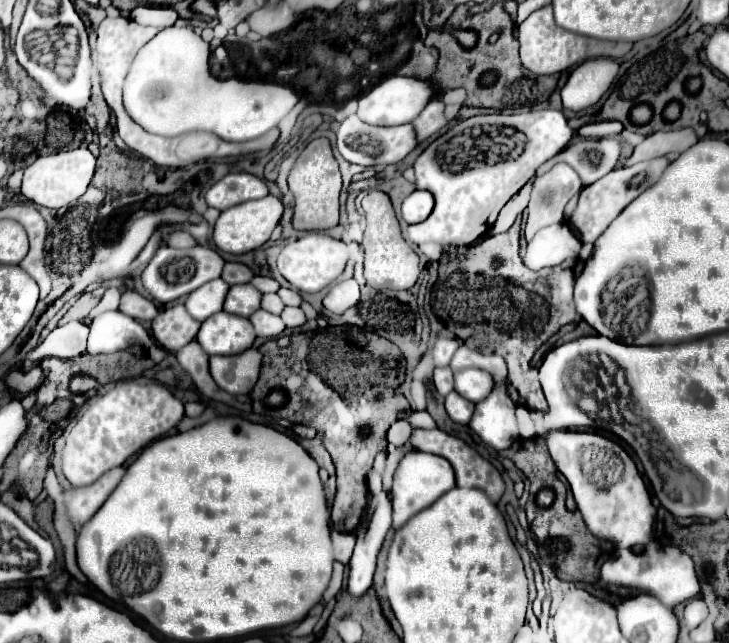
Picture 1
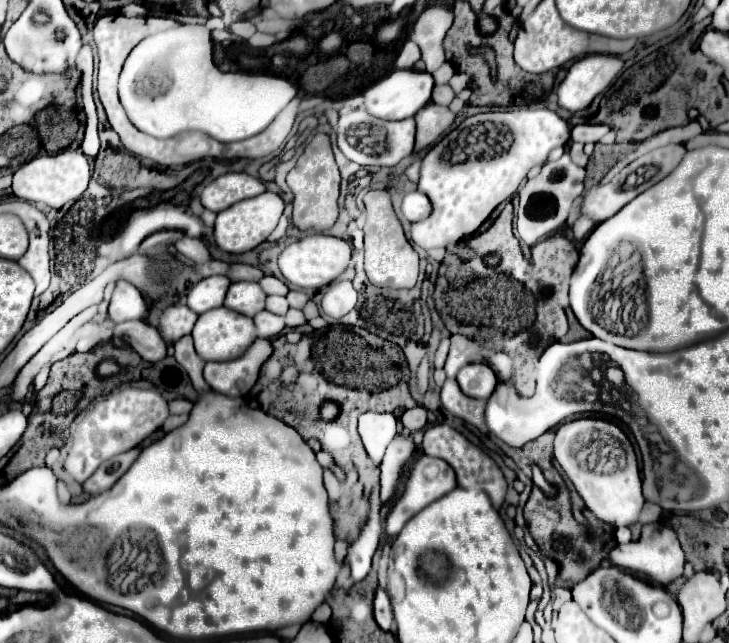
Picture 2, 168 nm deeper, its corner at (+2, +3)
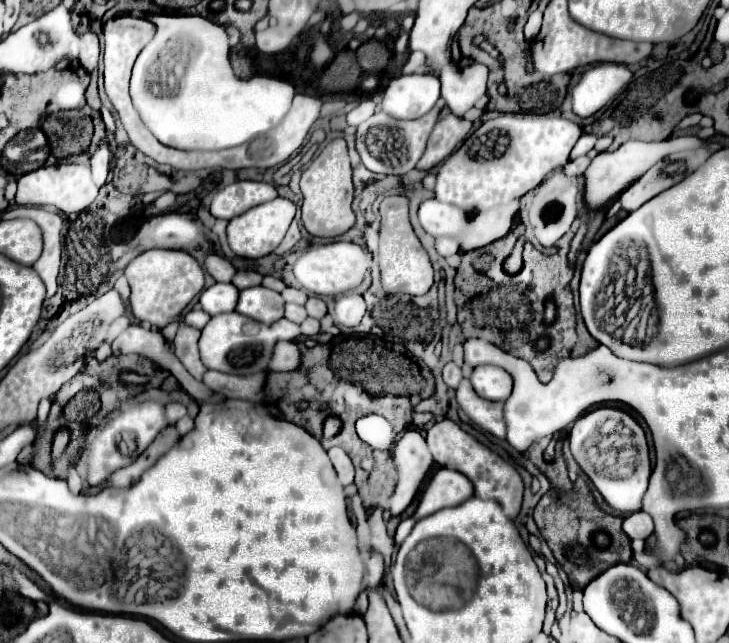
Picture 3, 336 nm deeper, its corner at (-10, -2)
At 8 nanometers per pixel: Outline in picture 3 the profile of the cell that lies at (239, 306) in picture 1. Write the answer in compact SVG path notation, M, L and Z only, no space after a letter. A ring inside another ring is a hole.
M262 285L248 287L248 289L240 291L236 311L254 321L270 325L284 317L284 299L280 293L266 289Z

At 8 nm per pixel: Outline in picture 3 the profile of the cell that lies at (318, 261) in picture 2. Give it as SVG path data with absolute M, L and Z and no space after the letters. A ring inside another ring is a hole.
M334 241L334 243L324 243L318 245L298 257L294 263L294 275L298 283L316 295L338 295L344 291L350 291L358 287L364 279L364 273L368 269L368 257L366 251L356 245L356 243L346 243L346 241Z

